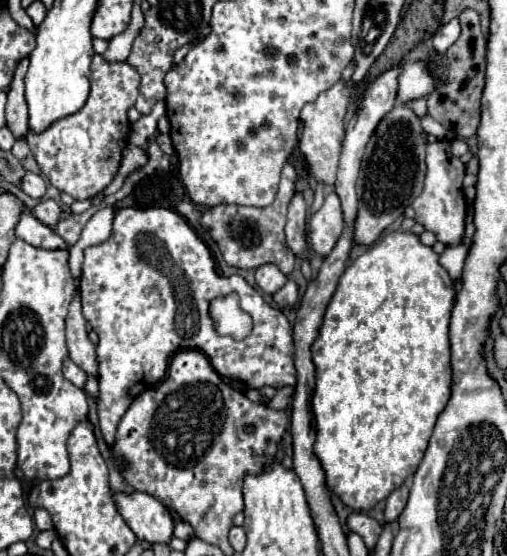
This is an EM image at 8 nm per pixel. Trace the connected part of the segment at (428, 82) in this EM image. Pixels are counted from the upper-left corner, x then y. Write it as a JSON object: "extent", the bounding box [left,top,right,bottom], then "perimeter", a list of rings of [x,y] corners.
{"extent":[397,61,439,103],"perimeter":[[[403,61],[403,71],[399,77],[399,93],[397,93],[397,101],[399,103],[407,103],[409,99],[417,99],[417,97],[425,97],[427,93],[431,93],[439,83],[431,77],[431,73],[427,71],[427,63],[419,61],[419,63],[409,63]]]}

